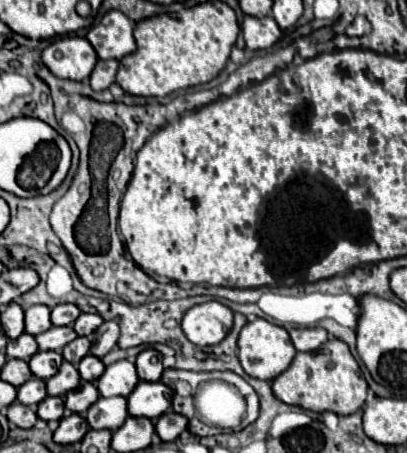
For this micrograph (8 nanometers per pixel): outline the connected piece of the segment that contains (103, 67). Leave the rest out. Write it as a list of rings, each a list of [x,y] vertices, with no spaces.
[[[108,59],[108,61],[98,61],[92,75],[90,75],[90,87],[94,91],[104,91],[114,83],[118,71],[118,61],[116,59]]]

